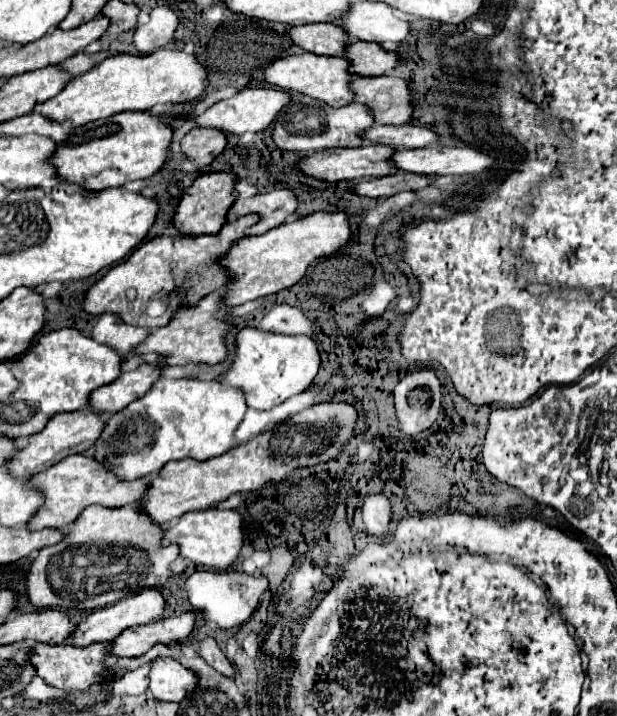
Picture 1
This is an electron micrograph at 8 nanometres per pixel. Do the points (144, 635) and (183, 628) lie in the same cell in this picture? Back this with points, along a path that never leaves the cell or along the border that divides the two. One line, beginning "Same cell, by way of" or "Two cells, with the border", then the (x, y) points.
Same cell, by way of (163, 632)

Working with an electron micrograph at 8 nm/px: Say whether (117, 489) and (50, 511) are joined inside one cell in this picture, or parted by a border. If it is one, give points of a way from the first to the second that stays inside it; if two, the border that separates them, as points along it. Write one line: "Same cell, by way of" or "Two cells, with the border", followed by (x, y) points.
Same cell, by way of (83, 503)

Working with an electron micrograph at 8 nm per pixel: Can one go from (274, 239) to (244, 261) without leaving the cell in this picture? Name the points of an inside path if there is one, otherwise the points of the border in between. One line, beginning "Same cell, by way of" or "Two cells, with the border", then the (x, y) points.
Same cell, by way of (258, 248)

